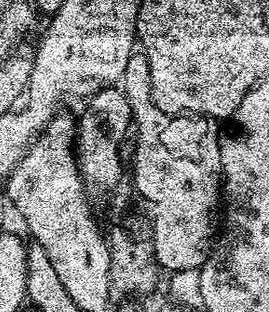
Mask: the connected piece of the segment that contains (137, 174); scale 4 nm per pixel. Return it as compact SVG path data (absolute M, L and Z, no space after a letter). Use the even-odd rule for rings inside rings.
M134 52L130 60L126 60L126 72L122 79L122 89L126 100L129 102L130 112L132 113L131 121L134 123L134 134L136 130L136 155L132 158L132 175L131 181L134 183L134 190L137 195L140 194L148 201L148 206L152 209L152 251L156 253L156 263L160 266L161 271L171 272L174 270L199 270L208 258L210 247L214 242L214 230L212 234L212 221L217 221L218 207L222 202L222 171L220 169L220 140L222 137L221 123L215 118L207 118L204 114L167 114L162 112L152 102L150 96L150 64L146 60L143 52Z

